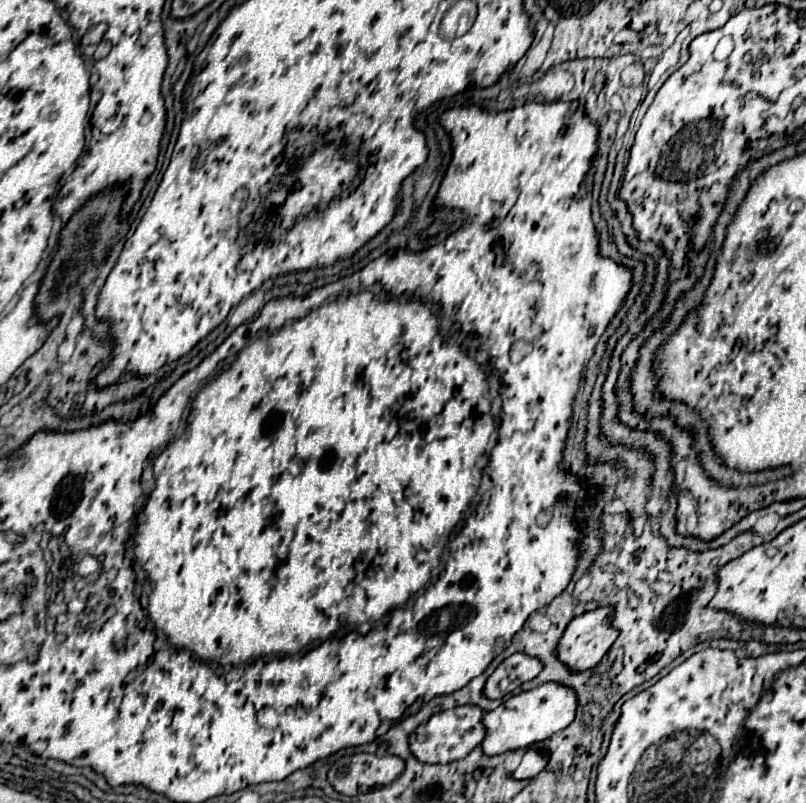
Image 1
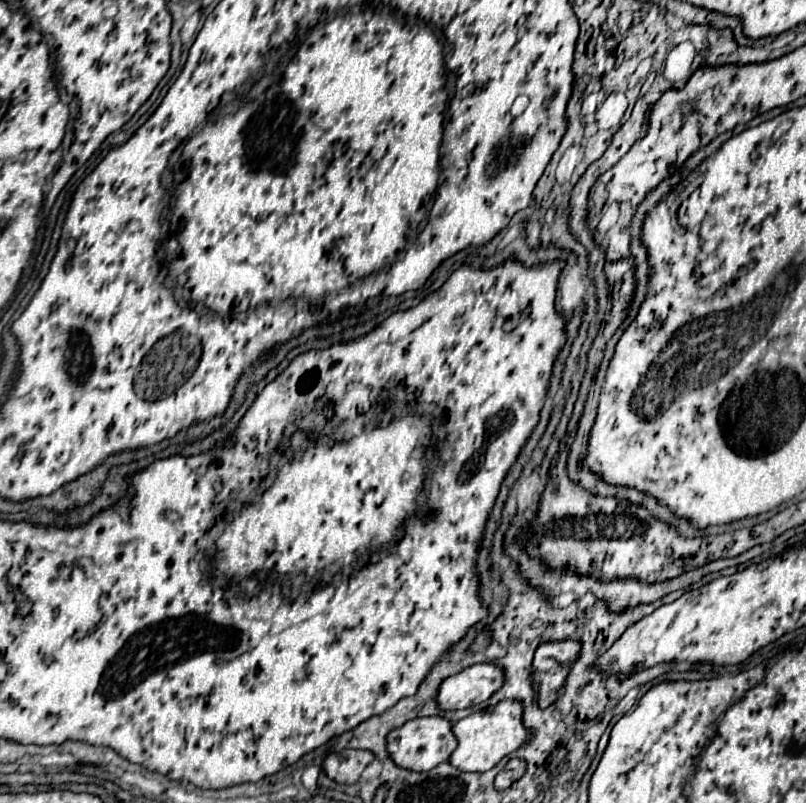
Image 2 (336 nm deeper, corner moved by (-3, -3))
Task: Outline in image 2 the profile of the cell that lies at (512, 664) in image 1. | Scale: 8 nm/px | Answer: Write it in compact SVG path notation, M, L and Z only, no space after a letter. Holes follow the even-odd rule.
M495 663L471 665L447 677L437 691L437 705L443 711L465 709L489 699L503 685L503 669Z

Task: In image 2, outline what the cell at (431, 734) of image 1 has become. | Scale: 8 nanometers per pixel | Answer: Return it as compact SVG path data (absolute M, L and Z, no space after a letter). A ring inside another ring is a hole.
M439 715L411 719L387 735L387 751L391 761L397 767L409 769L409 771L429 771L437 767L439 763L451 757L451 751L455 751L455 747L457 747L457 739L451 731L451 723Z

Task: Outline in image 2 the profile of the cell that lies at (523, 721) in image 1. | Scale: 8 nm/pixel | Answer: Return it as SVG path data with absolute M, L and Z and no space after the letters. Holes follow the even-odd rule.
M503 701L491 709L477 711L477 713L471 713L471 715L459 719L451 727L457 737L457 749L451 753L449 763L453 767L457 767L459 771L469 771L469 773L489 771L503 759L503 755L509 755L511 751L515 751L519 745L523 745L527 741L527 729L523 727L521 715L523 715L521 703Z

